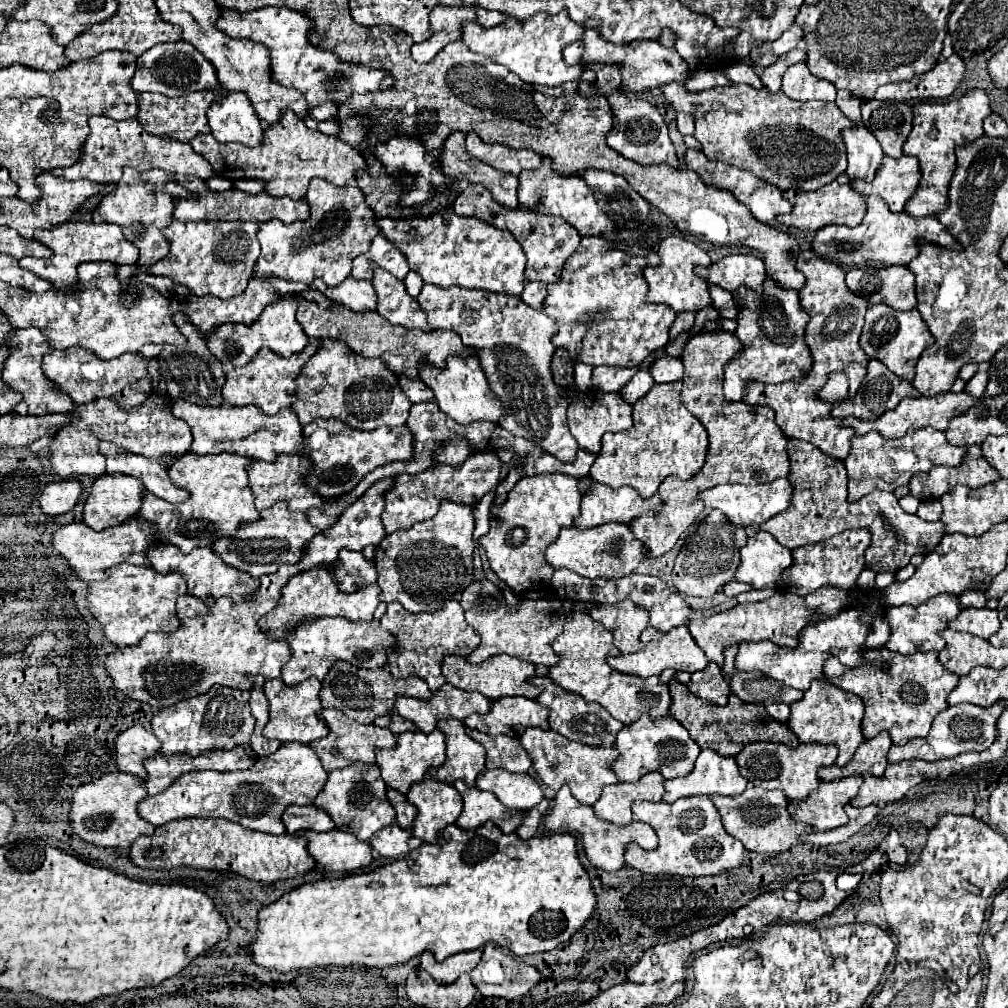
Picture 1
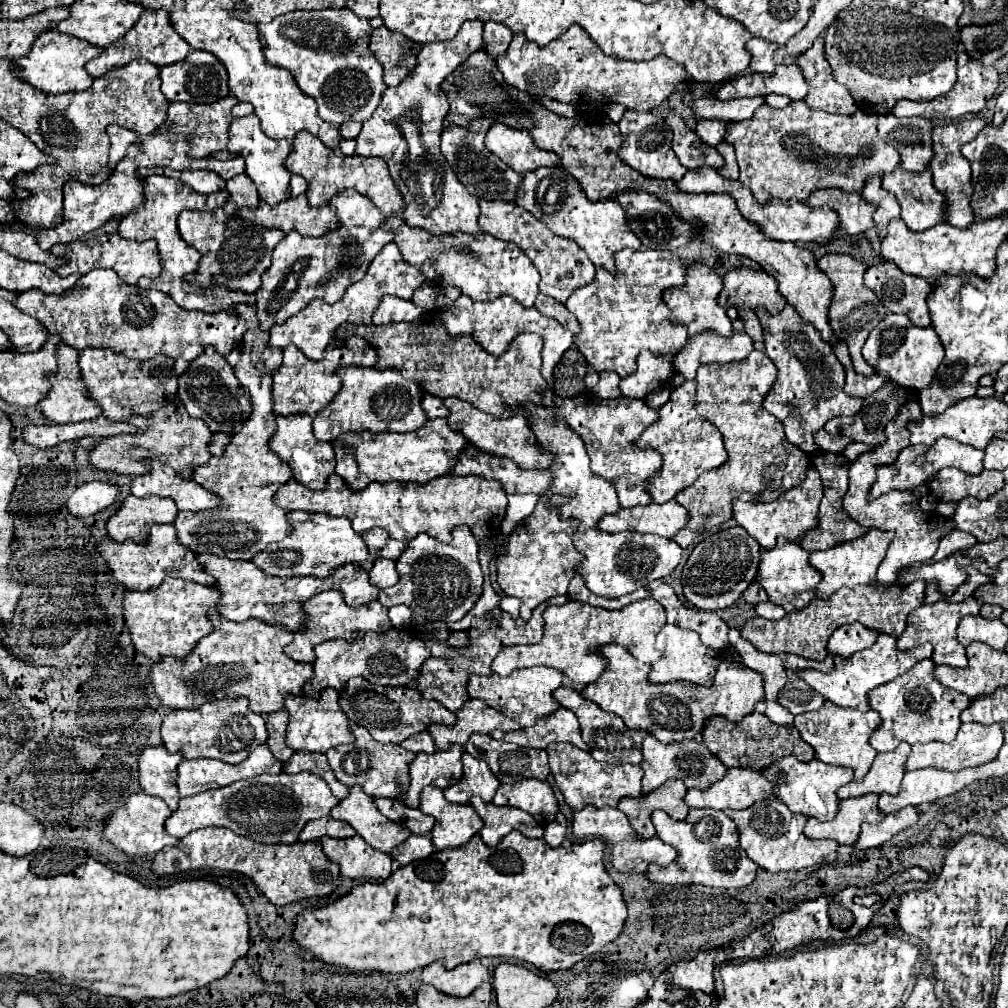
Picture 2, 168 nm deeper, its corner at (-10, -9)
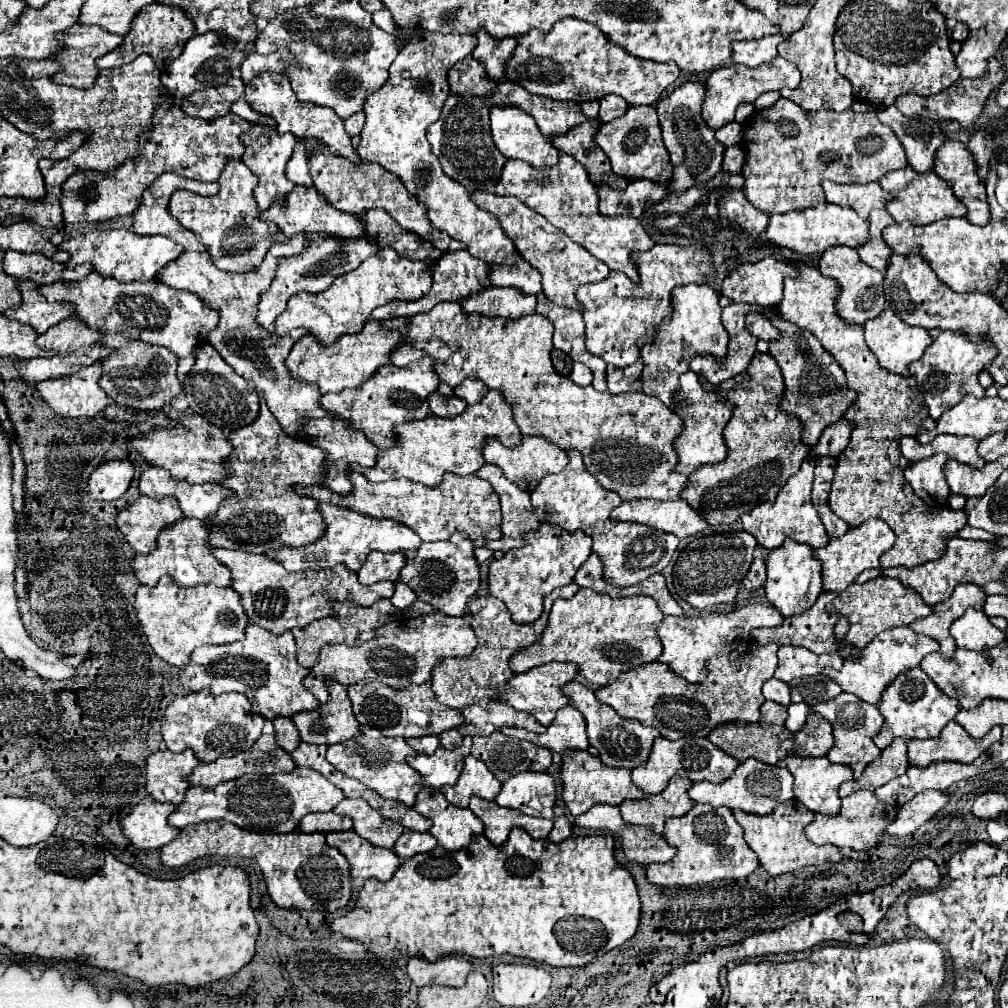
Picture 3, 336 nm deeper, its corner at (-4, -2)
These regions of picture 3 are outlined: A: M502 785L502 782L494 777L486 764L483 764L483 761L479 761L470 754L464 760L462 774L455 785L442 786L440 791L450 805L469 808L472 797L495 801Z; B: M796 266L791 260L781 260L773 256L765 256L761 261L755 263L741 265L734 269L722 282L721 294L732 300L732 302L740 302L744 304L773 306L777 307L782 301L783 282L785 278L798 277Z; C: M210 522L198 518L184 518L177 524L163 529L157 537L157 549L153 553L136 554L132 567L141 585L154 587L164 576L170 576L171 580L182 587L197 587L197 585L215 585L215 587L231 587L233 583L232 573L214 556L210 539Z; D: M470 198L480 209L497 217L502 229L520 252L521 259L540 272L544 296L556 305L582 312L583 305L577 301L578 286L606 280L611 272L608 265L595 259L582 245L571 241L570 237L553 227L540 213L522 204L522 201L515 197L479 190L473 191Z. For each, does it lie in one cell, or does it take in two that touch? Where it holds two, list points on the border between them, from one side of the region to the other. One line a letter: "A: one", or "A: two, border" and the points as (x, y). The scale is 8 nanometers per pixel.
A: one
B: one
C: one
D: one

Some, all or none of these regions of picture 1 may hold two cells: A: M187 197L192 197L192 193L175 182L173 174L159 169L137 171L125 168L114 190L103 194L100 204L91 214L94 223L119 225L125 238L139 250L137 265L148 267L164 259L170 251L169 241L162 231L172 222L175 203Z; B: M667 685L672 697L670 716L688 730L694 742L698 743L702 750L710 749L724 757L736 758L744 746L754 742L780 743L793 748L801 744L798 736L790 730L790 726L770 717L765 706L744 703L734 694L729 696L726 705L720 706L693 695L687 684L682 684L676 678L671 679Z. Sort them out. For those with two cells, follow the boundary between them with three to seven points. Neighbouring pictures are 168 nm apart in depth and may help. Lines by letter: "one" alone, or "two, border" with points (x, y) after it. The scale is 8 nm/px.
A: one
B: one

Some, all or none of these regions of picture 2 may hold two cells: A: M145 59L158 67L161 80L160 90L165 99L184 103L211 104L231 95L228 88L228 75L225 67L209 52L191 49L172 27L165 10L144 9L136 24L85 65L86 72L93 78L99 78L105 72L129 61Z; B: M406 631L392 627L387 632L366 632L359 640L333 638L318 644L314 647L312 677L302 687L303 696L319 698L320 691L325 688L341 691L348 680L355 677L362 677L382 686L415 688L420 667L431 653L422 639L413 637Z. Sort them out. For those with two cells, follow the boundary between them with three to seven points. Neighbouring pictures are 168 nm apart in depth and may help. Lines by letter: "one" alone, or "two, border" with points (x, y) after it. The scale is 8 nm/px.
A: two, border (191, 49), (184, 59), (158, 67)
B: one

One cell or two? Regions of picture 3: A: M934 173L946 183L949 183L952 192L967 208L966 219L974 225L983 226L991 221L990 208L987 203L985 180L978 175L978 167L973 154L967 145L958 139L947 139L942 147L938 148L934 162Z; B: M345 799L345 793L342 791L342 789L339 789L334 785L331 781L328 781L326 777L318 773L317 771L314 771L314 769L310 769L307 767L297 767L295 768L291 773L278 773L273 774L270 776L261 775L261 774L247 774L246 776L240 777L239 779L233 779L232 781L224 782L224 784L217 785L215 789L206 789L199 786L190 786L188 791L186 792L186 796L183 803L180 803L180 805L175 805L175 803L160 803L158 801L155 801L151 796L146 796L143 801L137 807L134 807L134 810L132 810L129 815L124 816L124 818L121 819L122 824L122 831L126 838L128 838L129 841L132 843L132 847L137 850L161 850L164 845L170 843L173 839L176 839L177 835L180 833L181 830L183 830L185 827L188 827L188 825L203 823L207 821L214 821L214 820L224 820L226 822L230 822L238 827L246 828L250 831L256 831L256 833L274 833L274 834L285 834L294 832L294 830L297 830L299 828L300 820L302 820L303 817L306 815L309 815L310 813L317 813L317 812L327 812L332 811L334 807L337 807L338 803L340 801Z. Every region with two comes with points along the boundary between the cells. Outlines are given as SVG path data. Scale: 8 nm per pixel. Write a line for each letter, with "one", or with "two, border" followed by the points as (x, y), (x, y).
A: one
B: two, border (177, 806), (169, 814), (167, 821), (181, 829)

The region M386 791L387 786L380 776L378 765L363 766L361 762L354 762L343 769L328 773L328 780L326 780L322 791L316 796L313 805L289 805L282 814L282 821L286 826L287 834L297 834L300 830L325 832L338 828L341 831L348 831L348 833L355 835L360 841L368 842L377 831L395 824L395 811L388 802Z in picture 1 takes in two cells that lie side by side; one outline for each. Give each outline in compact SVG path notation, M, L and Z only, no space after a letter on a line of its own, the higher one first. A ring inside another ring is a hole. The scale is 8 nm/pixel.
M354 762L343 769L328 773L328 780L326 780L322 791L316 796L313 804L318 806L318 809L323 809L323 811L326 811L330 815L336 828L341 829L341 831L348 831L348 833L355 835L360 841L368 842L370 837L373 837L377 831L395 824L395 811L388 802L386 791L387 786L380 776L378 765L363 766L361 762Z
M314 804L289 805L282 814L282 821L286 826L287 834L297 834L300 830L325 832L336 828L330 815Z

